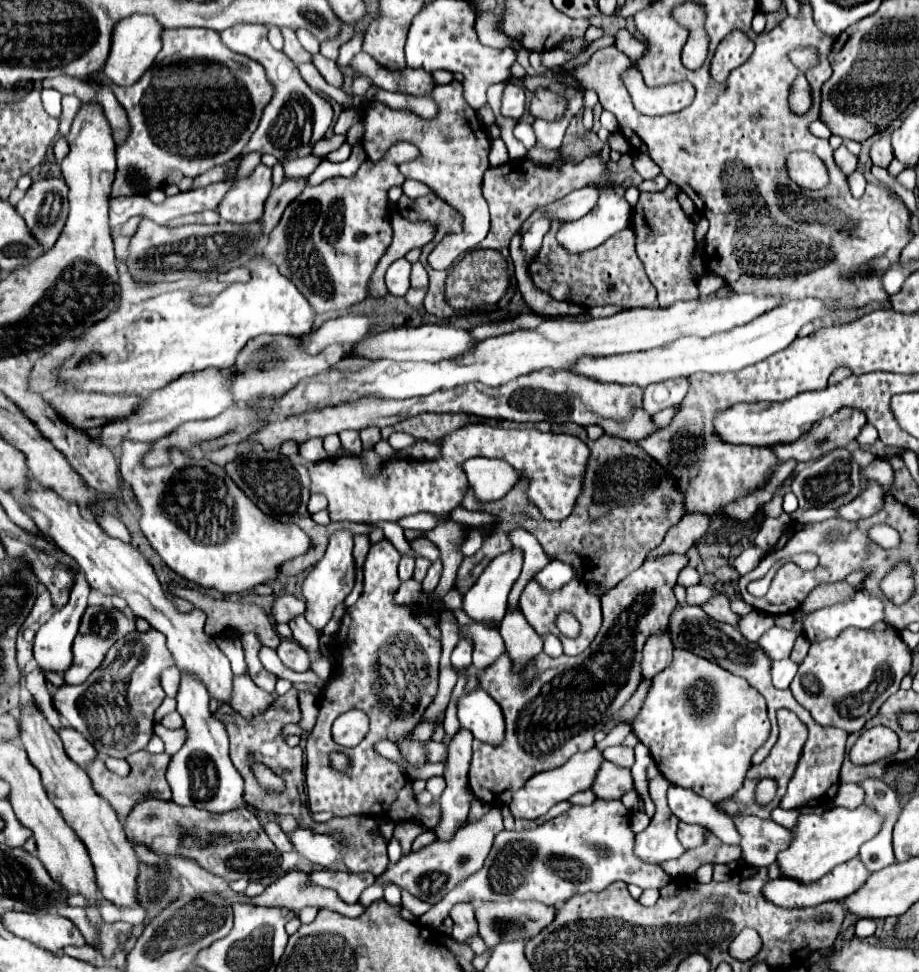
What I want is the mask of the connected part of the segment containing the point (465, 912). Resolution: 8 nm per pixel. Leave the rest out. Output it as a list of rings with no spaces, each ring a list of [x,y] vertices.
[[[458,904],[456,908],[452,908],[450,918],[454,920],[452,938],[458,944],[468,944],[472,936],[478,936],[478,922],[474,918],[474,910],[470,904]]]

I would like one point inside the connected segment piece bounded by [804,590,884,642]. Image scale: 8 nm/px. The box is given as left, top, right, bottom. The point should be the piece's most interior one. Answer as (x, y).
(864, 610)

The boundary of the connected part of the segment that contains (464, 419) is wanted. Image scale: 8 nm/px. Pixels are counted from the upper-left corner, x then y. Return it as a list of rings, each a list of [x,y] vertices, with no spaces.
[[[427,412],[418,414],[414,418],[408,418],[408,420],[402,420],[394,426],[386,426],[382,430],[382,436],[386,440],[388,434],[392,434],[392,432],[406,432],[414,438],[424,438],[424,440],[436,442],[446,432],[450,432],[454,428],[460,428],[464,424],[468,424],[468,416],[458,416],[458,414],[439,415],[434,412]]]

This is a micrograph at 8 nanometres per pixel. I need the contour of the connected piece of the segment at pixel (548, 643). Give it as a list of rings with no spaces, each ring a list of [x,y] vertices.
[[[542,634],[542,640],[544,640],[544,652],[550,656],[550,658],[558,658],[562,656],[562,644],[556,636],[552,634]]]

